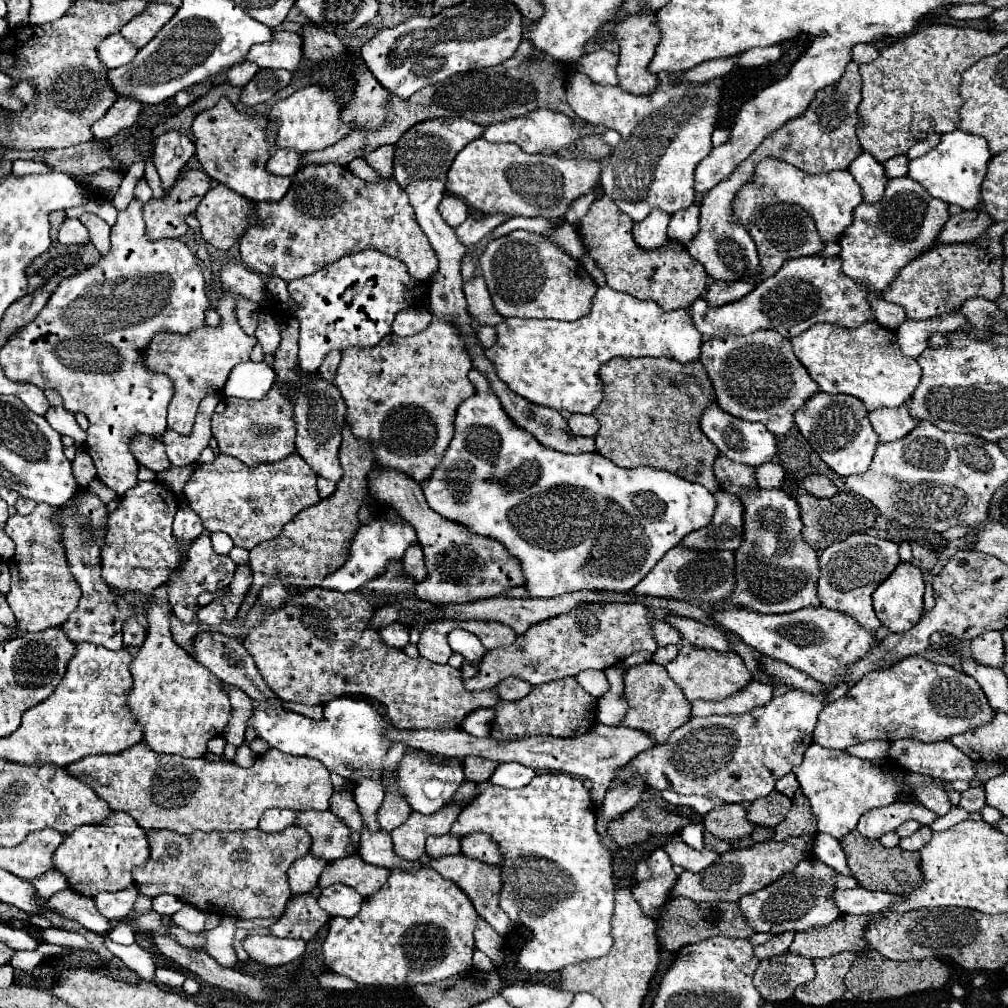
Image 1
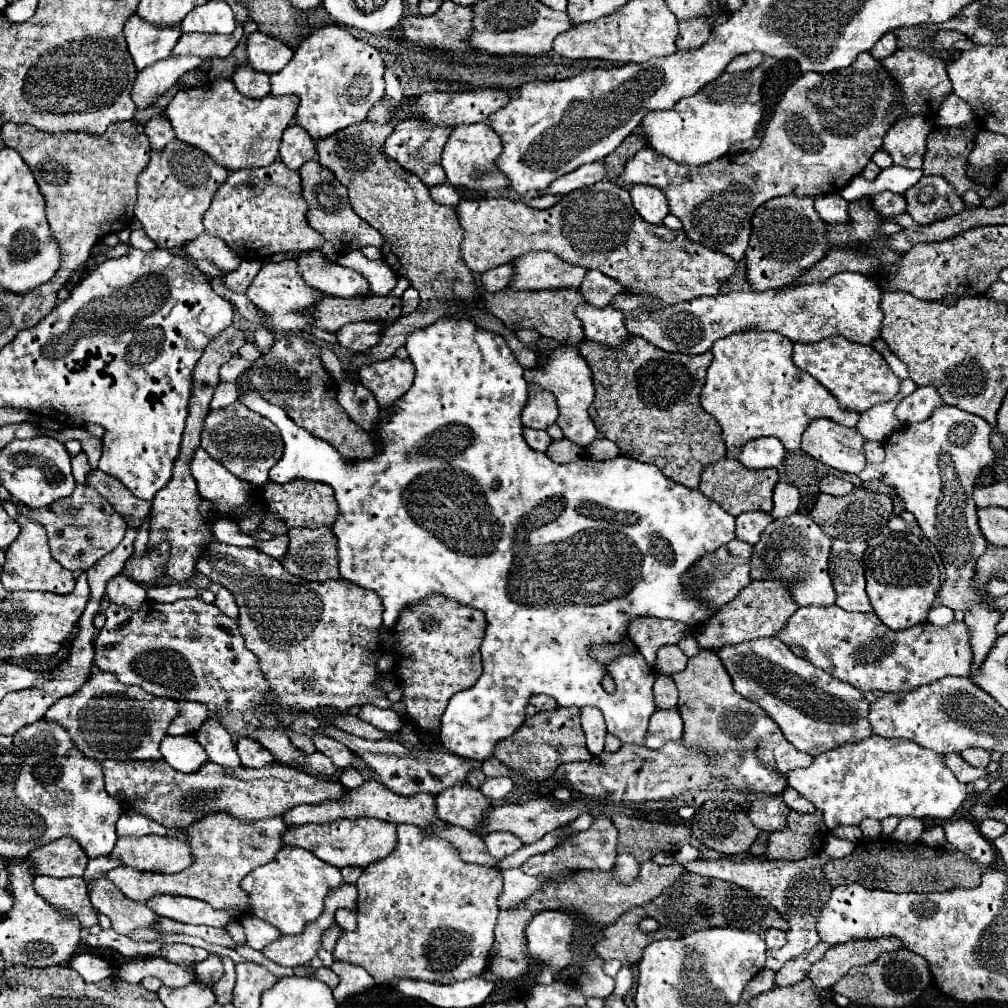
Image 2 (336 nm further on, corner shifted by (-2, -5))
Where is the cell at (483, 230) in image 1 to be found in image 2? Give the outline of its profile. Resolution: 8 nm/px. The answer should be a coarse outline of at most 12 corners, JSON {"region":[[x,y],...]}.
{"region":[[603,160],[581,166],[553,182],[543,194],[567,194],[603,180]]}

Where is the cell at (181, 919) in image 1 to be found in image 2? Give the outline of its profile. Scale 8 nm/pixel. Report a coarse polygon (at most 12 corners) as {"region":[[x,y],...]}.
{"region":[[223,958],[225,974],[213,984],[219,1004],[229,1004],[235,986],[235,964]]}

